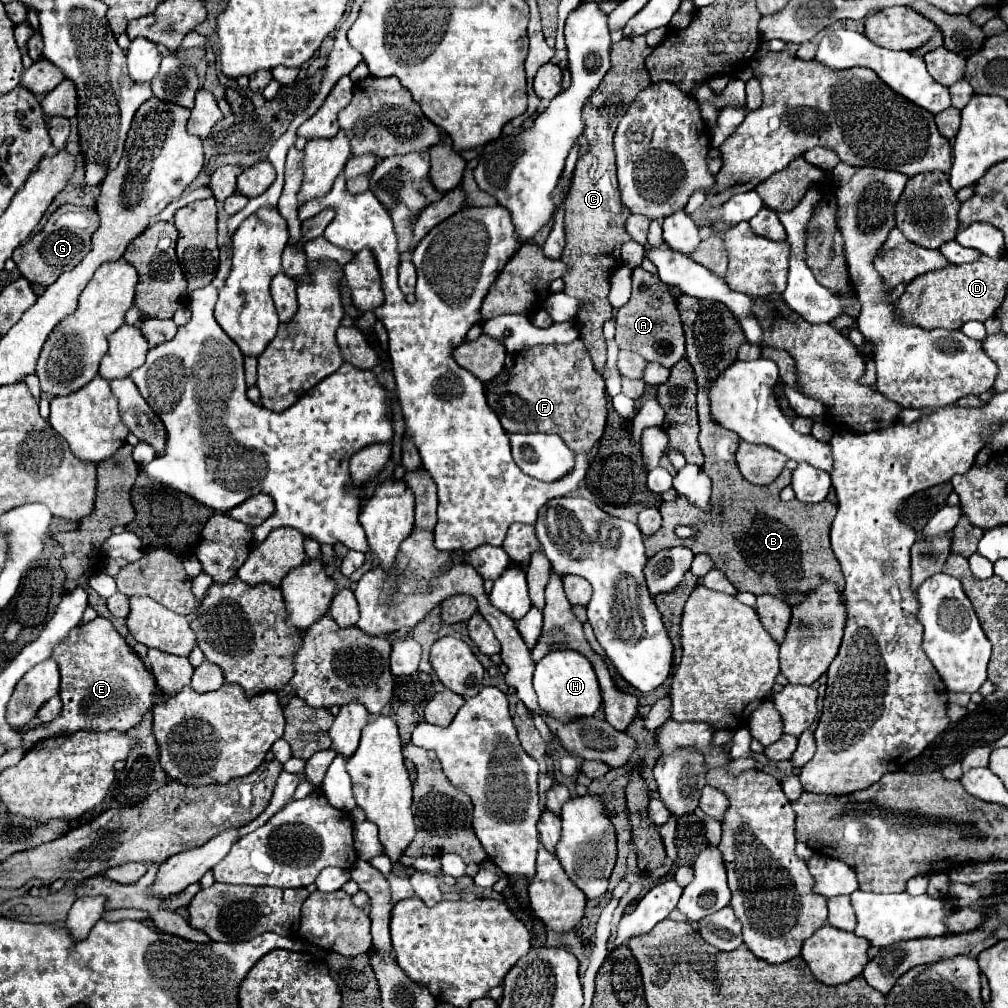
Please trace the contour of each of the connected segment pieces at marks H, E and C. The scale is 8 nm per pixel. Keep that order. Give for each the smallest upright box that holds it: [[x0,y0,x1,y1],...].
[[534,651,602,721],[18,617,164,743],[562,35,652,373]]

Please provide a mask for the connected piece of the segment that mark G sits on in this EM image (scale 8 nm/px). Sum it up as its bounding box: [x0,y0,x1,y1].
[12,205,98,285]

